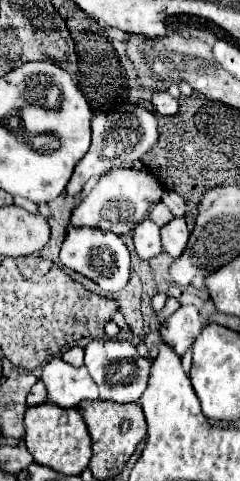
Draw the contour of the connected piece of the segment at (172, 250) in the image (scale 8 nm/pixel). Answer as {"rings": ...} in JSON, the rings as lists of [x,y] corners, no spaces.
{"rings":[[[175,218],[169,224],[165,224],[161,228],[161,238],[163,238],[163,248],[173,256],[179,258],[179,254],[183,254],[187,240],[189,240],[189,228],[185,224],[183,218]]]}

